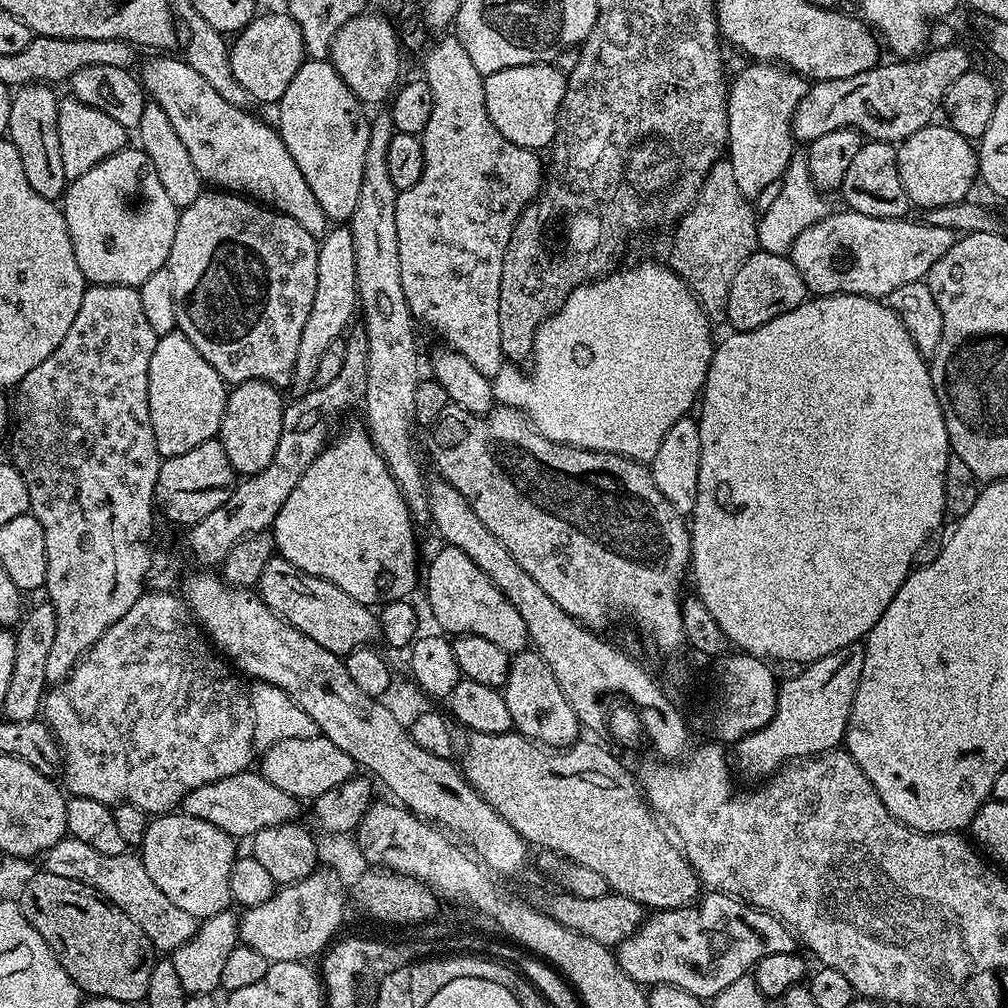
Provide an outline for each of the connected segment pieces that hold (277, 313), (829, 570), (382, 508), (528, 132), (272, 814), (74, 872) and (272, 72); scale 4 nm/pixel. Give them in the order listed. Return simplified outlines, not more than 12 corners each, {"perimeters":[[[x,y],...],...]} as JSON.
{"perimeters":[[[243,194],[179,209],[178,331],[292,383],[318,240]],[[887,303],[715,345],[695,595],[729,645],[859,644],[946,520]],[[363,427],[282,502],[274,548],[369,606],[411,597],[416,531]],[[552,62],[484,78],[498,134],[547,149],[566,94]],[[259,771],[190,790],[185,816],[233,838],[299,821],[301,801]],[[65,836],[43,871],[74,878],[171,954],[198,921],[174,906],[139,855]],[[284,10],[253,16],[230,66],[253,101],[275,105],[305,59]]]}

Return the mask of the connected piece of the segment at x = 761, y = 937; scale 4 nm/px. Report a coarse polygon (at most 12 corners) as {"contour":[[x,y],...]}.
{"contour":[[708,890],[615,945],[637,984],[708,1002],[770,954],[778,917]]}

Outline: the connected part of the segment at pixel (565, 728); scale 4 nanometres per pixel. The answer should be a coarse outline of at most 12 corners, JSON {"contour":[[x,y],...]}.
{"contour":[[535,650],[509,659],[502,689],[515,731],[569,748],[582,725]]}

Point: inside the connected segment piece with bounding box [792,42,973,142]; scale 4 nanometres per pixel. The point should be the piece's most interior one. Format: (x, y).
(889, 102)

